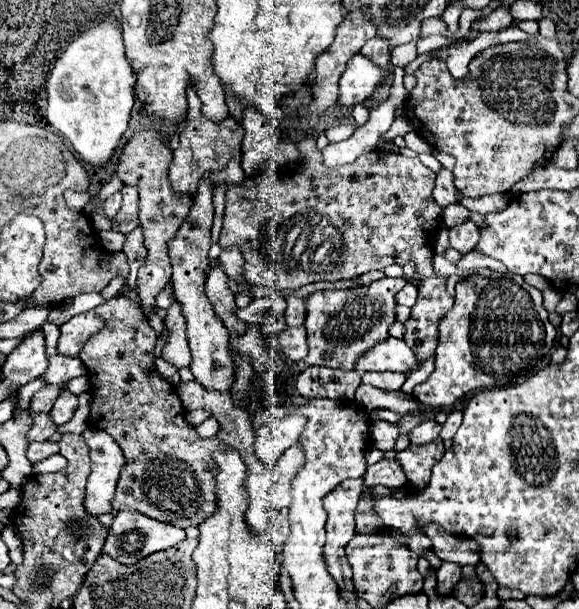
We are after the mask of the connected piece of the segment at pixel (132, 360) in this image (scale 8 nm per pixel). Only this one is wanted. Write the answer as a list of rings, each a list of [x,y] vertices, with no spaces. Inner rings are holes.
[[[116,296],[106,304],[98,306],[96,312],[106,320],[106,326],[88,340],[82,348],[82,362],[88,370],[88,380],[92,388],[92,412],[90,420],[100,430],[112,434],[126,456],[126,464],[120,472],[120,480],[116,486],[116,496],[112,508],[120,510],[136,510],[146,516],[154,516],[156,520],[176,524],[180,528],[202,524],[216,510],[214,496],[214,476],[216,464],[212,464],[212,448],[216,448],[216,438],[200,440],[194,426],[186,424],[182,418],[182,404],[176,396],[172,384],[168,384],[154,366],[154,342],[156,332],[150,326],[150,320],[142,314],[136,302],[126,296]]]

